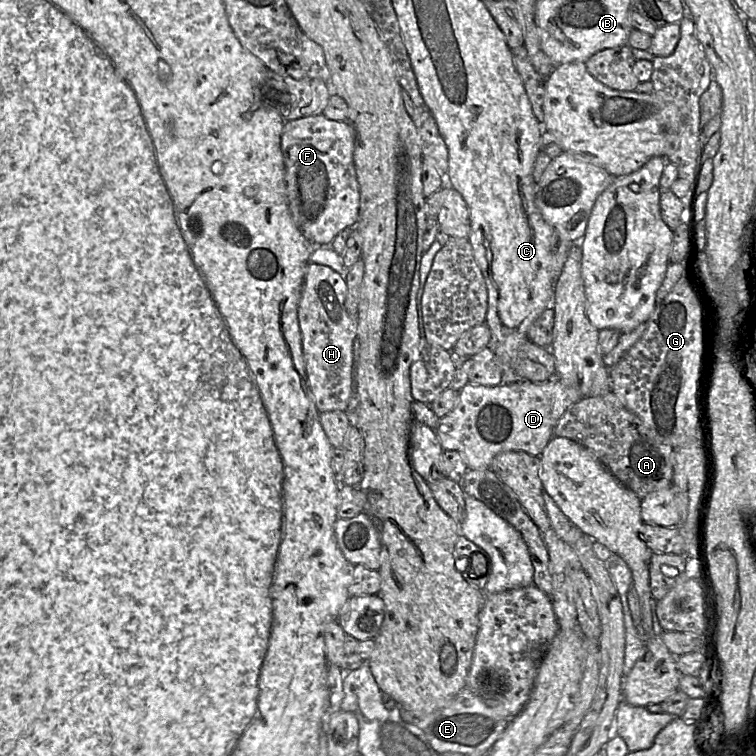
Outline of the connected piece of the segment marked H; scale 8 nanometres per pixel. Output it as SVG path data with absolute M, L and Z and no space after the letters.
M311 262L308 264L305 273L304 285L298 305L298 321L302 337L302 351L305 362L305 372L308 379L308 386L311 391L312 397L314 399L315 406L319 411L319 413L331 412L331 411L345 411L352 391L353 344L354 344L354 339L357 336L357 323L355 316L351 316L345 308L346 293L347 293L347 284L342 274L336 272L332 268L325 265L311 263Z

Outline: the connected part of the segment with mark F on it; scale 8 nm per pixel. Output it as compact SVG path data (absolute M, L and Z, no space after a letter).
M323 114L286 122L281 136L284 158L287 204L292 218L304 236L313 244L332 242L345 228L354 228L360 206L359 185L354 166L355 131L347 121L335 121Z

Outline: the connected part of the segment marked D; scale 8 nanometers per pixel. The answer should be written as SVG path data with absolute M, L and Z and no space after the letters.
M558 377L546 382L519 380L491 387L468 383L459 392L454 408L439 418L435 431L443 450L458 451L463 455L468 469L490 469L493 458L502 452L523 451L539 456L554 436L554 428L564 412L574 403L584 398L579 388L564 385Z

